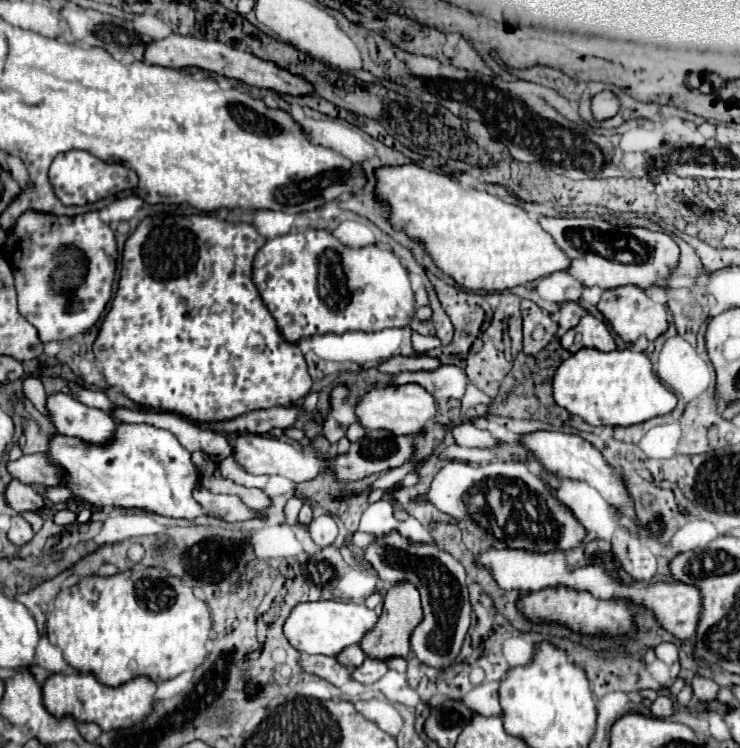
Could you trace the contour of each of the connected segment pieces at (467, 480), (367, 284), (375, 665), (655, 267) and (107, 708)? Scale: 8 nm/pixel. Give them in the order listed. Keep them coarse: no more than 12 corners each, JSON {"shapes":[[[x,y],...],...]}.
{"shapes":[[[448,462],[414,500],[496,550],[588,530],[520,462]],[[326,230],[268,240],[254,284],[288,342],[402,328],[398,256]],[[366,658],[352,672],[362,684],[374,684],[388,672],[384,662]],[[540,218],[582,286],[658,286],[672,236],[598,218]],[[52,674],[50,714],[132,728],[154,710],[156,682],[106,686],[94,674]]]}

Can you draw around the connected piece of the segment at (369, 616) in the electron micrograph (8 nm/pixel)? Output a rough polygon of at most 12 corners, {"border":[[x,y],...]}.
{"border":[[340,600],[298,604],[284,624],[304,654],[338,656],[378,616]]}

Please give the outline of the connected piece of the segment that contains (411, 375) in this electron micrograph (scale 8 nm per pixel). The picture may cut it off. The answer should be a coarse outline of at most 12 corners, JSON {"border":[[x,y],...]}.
{"border":[[458,366],[400,372],[394,384],[418,384],[436,400],[462,398]]}

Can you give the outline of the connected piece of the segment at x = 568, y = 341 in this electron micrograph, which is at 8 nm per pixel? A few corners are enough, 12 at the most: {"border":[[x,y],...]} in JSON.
{"border":[[592,314],[568,330],[562,348],[616,350],[606,324]]}

